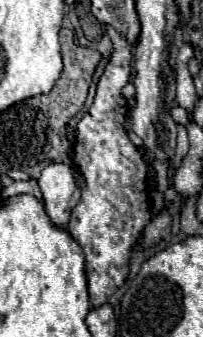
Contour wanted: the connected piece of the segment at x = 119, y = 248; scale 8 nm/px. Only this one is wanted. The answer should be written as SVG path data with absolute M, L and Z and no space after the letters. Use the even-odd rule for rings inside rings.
M101 24L113 42L113 54L99 78L95 102L77 124L75 166L85 178L81 202L71 210L69 232L81 244L85 254L85 272L89 282L89 300L93 308L109 302L113 292L125 284L131 264L131 252L141 240L149 220L147 163L141 150L127 138L125 118L129 114L123 88L129 82L133 46L113 26ZM125 210L125 214L121 214Z

